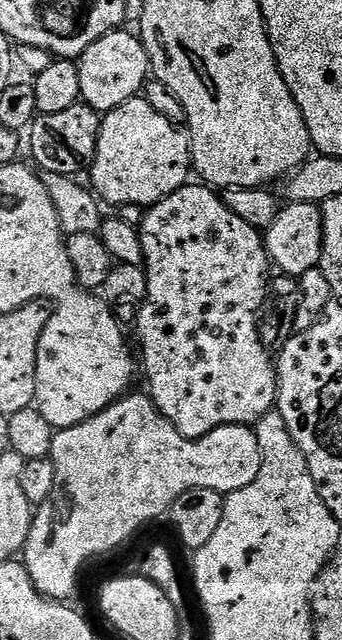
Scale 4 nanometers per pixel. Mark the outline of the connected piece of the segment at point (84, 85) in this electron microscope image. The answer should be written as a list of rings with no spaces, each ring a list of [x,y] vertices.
[[[120,30],[97,38],[89,50],[77,58],[81,74],[81,100],[100,114],[112,112],[117,106],[136,99],[144,91],[151,72],[151,59],[142,39],[134,31]]]

